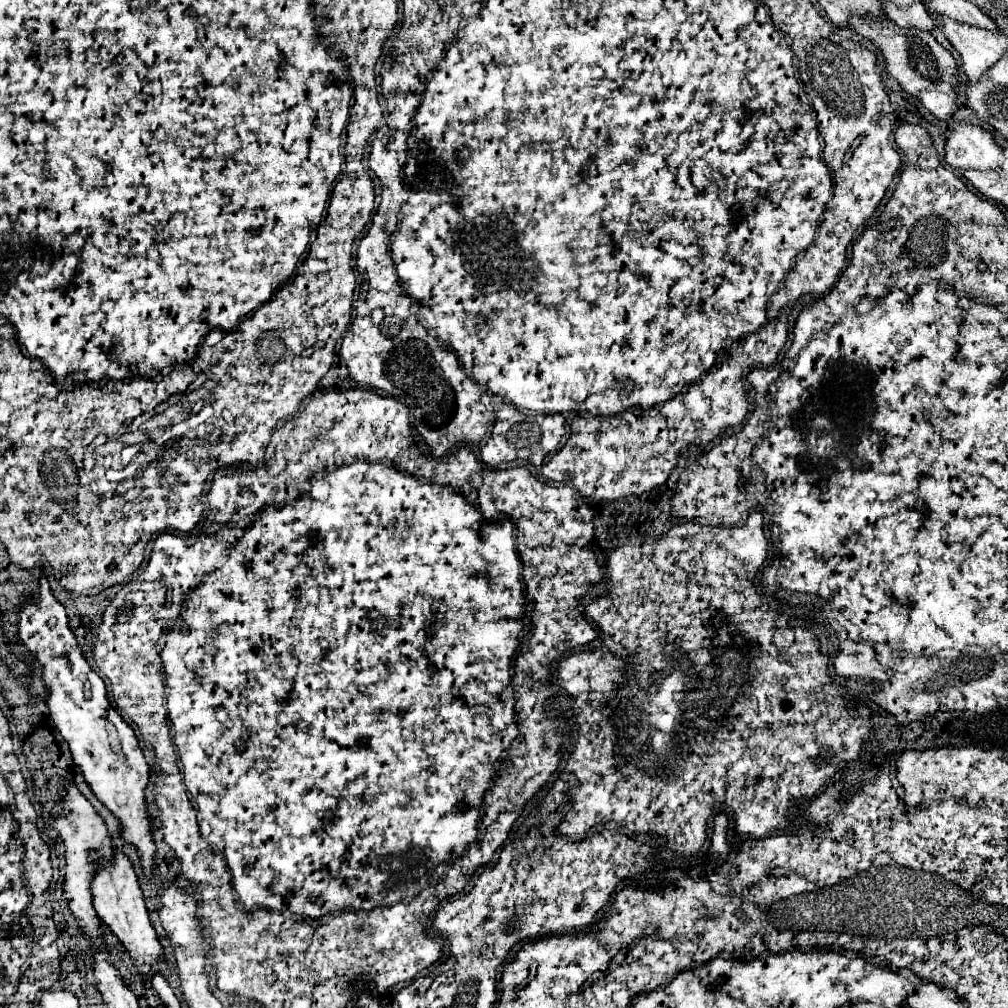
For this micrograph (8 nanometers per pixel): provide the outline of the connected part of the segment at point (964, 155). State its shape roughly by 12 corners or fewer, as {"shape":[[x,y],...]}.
{"shape":[[956,122],[944,160],[952,168],[998,170],[1004,154],[992,134]]}

